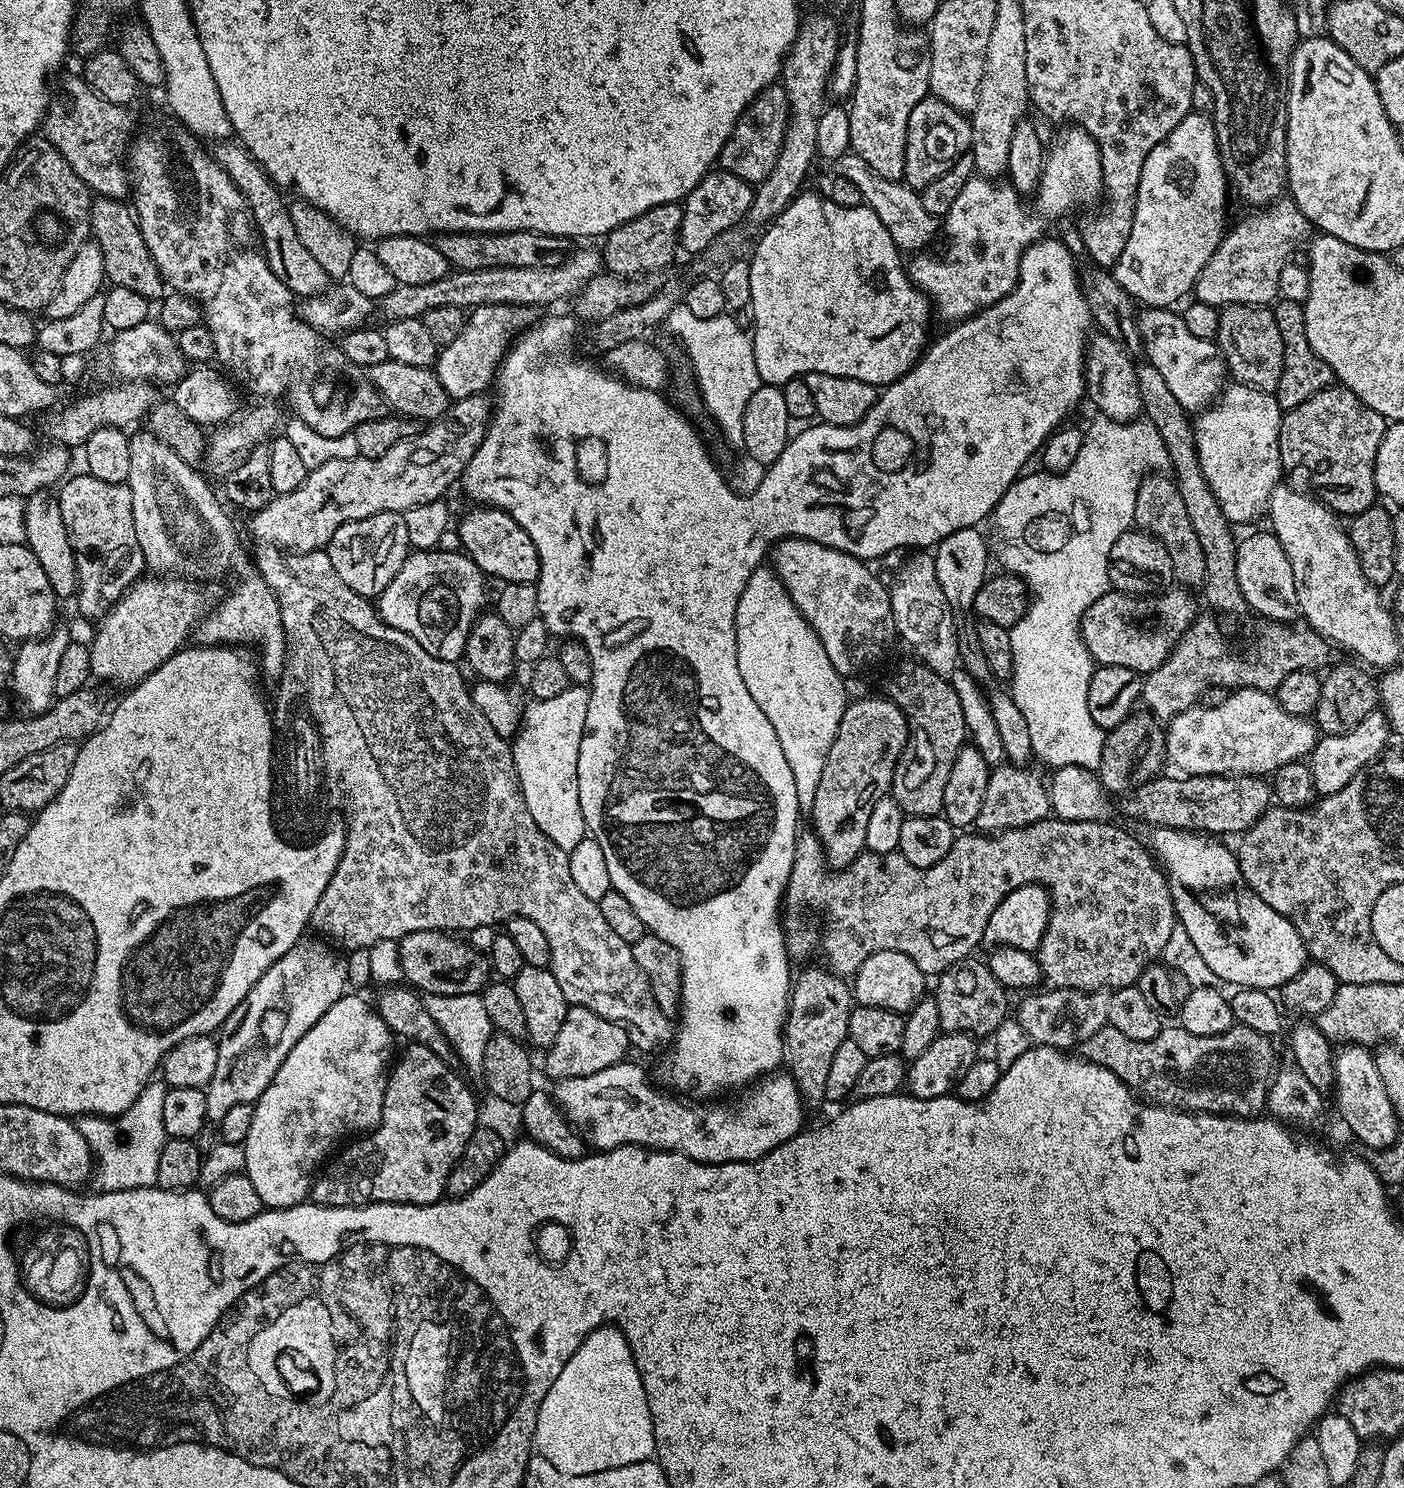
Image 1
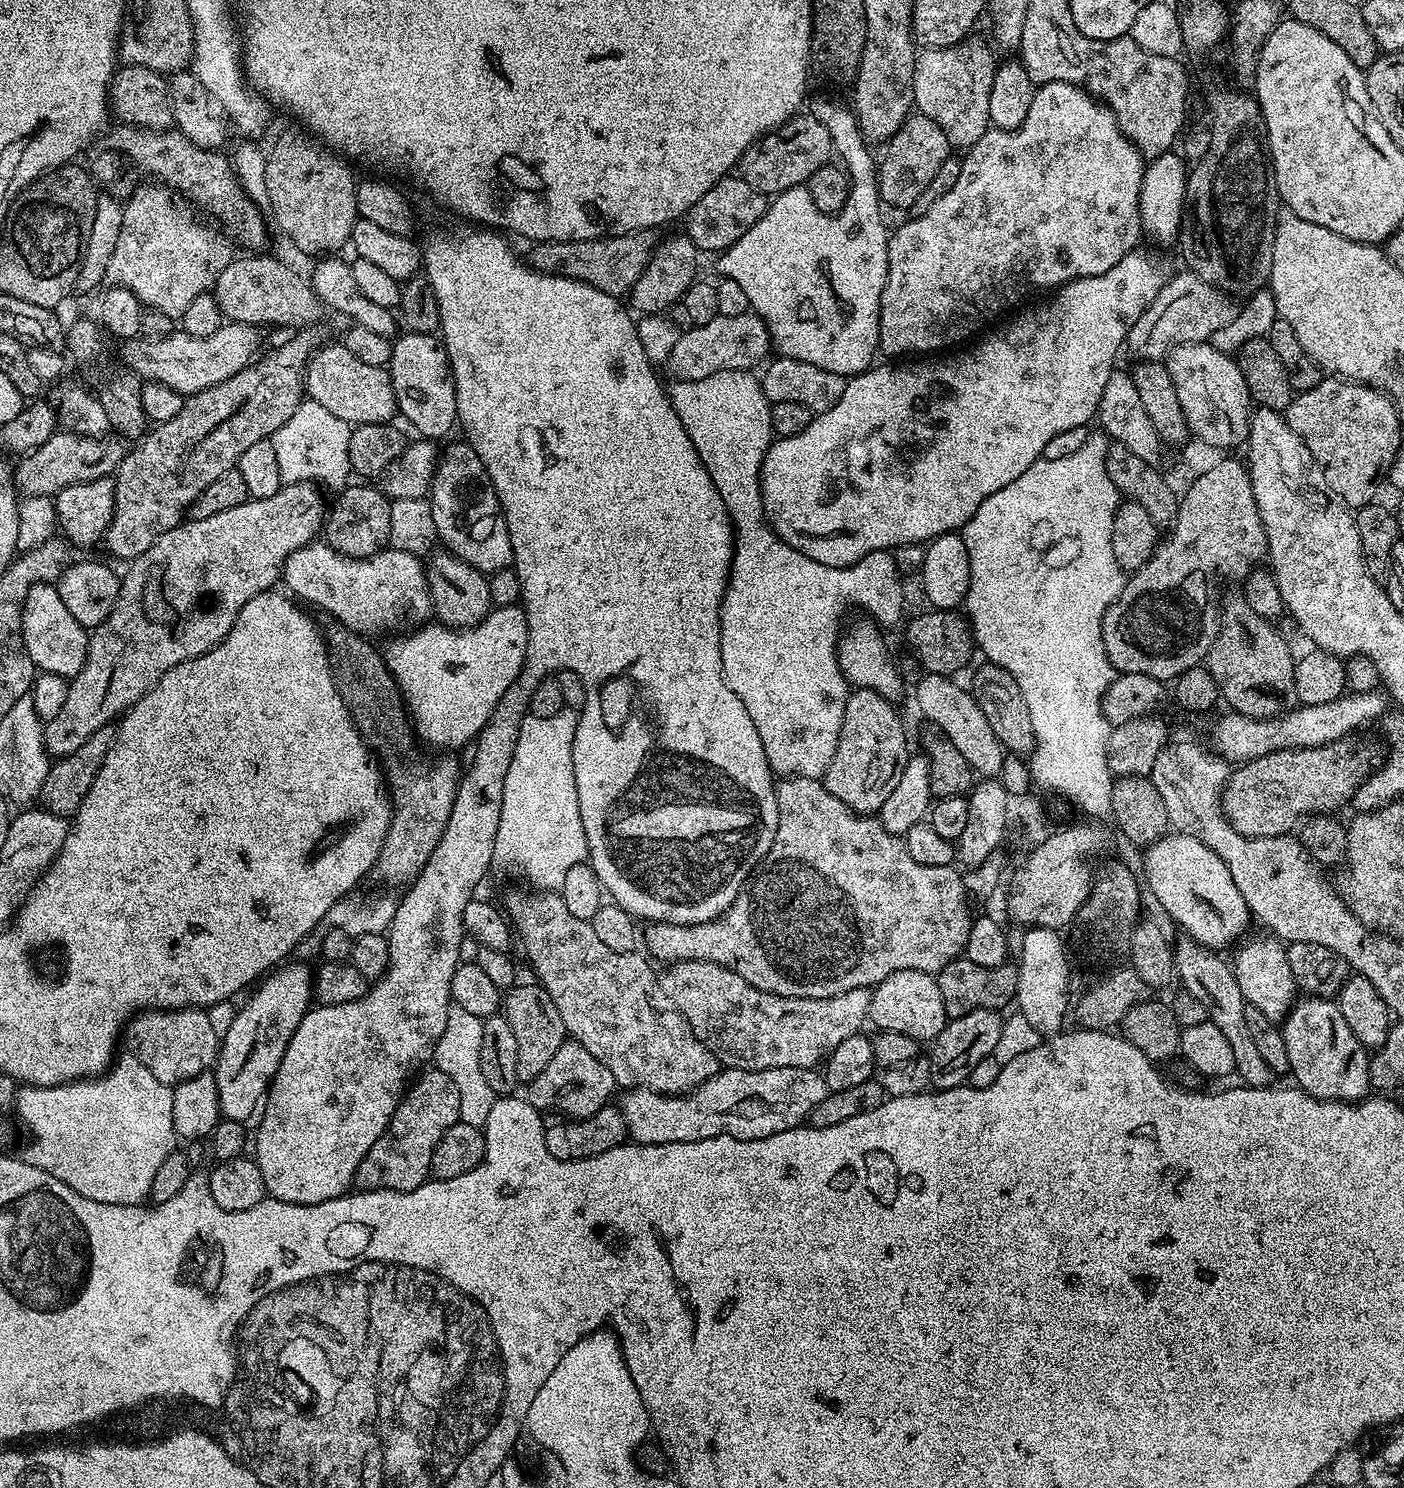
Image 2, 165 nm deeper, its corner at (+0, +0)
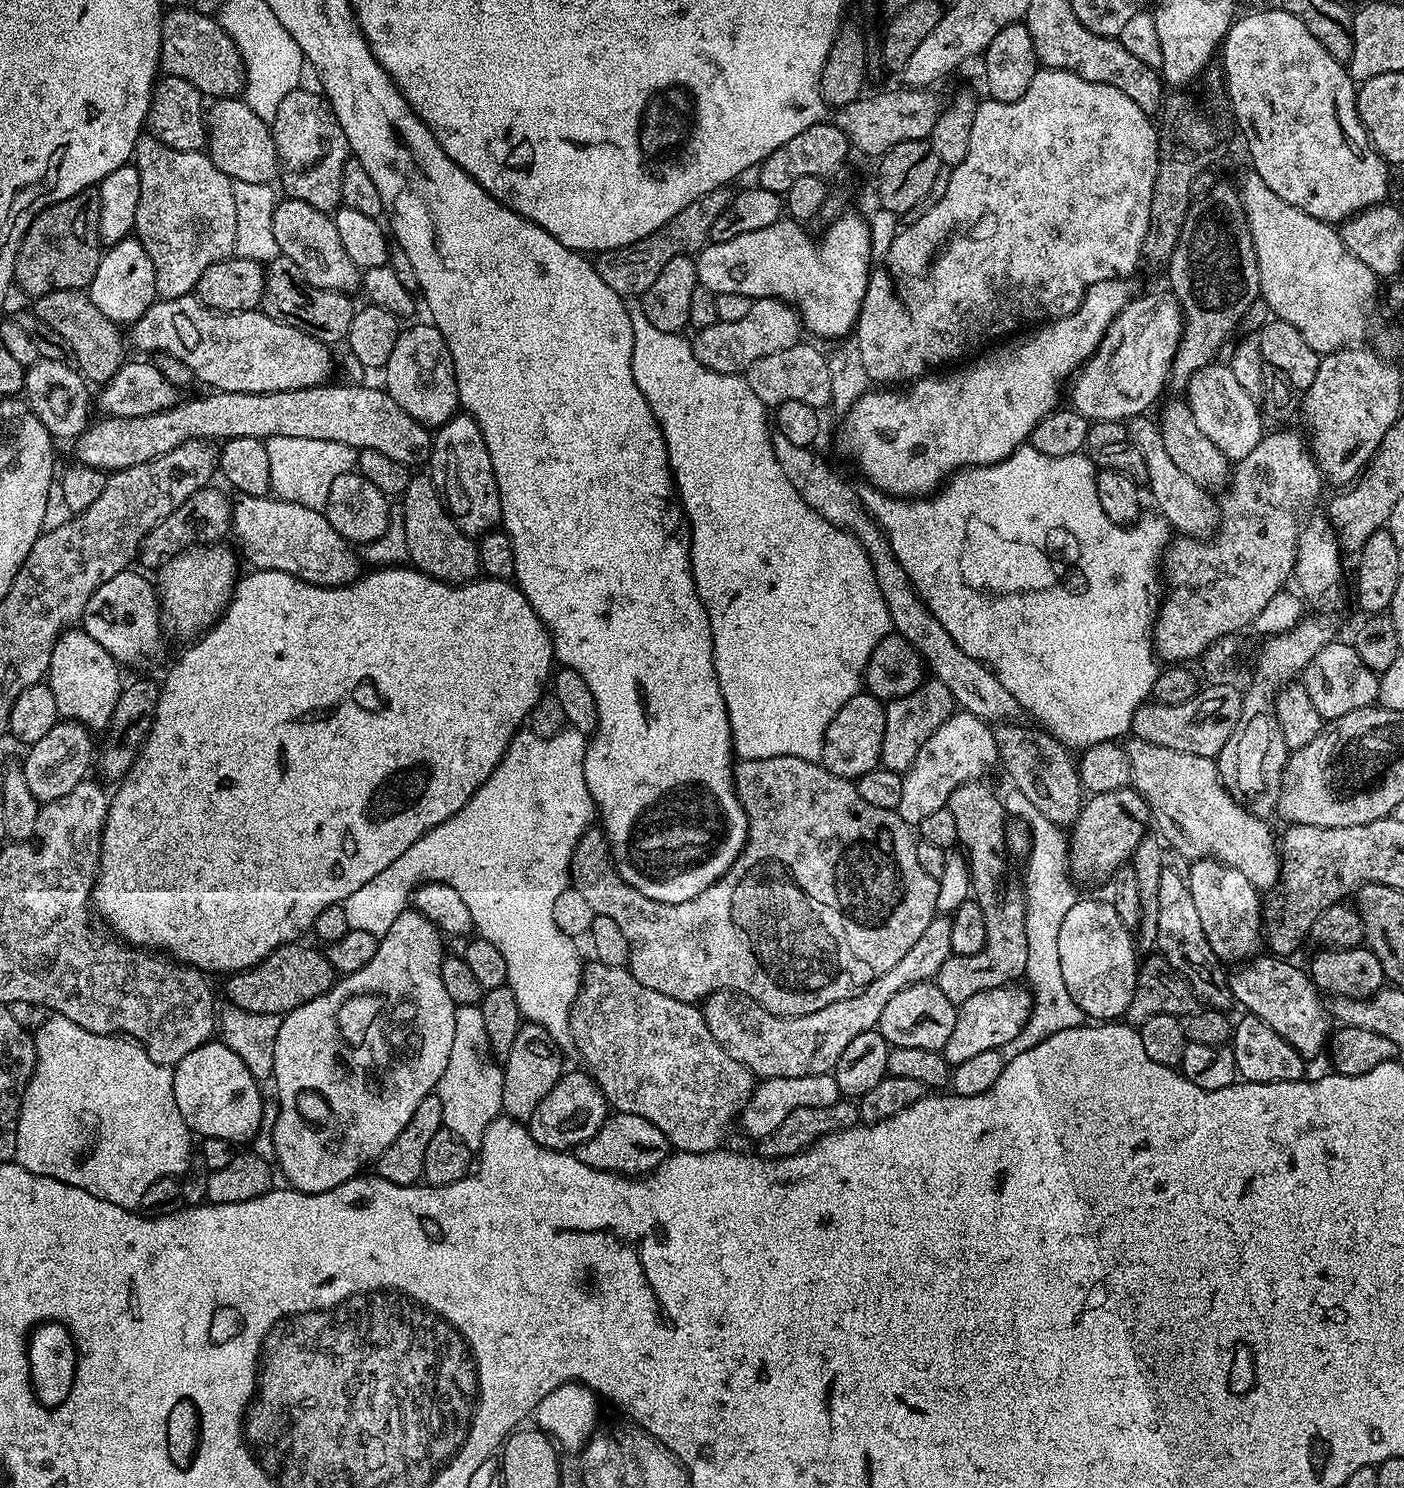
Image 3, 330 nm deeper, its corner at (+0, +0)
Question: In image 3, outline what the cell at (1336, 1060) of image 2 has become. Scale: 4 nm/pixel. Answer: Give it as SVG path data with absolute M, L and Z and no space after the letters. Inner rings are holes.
M1256 954L1231 969L1228 985L1233 1001L1237 1005L1241 1004L1247 1015L1262 1018L1270 1030L1278 1030L1278 1034L1282 1034L1282 1038L1294 1046L1299 1056L1311 1058L1325 1051L1330 1036L1329 1017L1326 1015L1326 1002L1324 1006L1325 997L1321 989L1313 984L1311 975L1305 969L1303 972L1292 962L1291 959L1271 954Z

